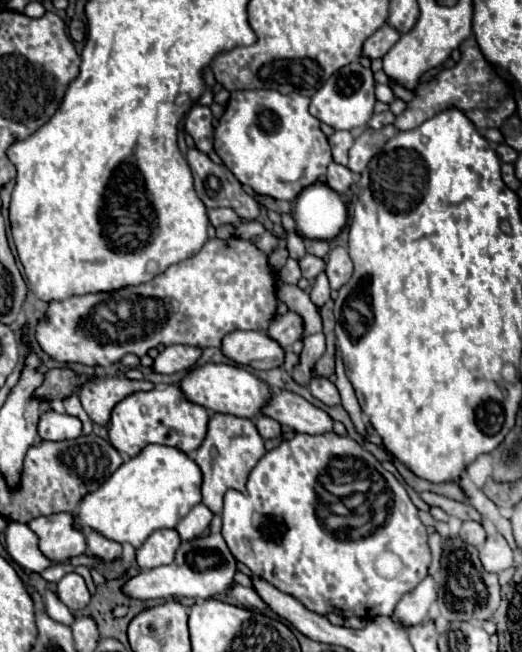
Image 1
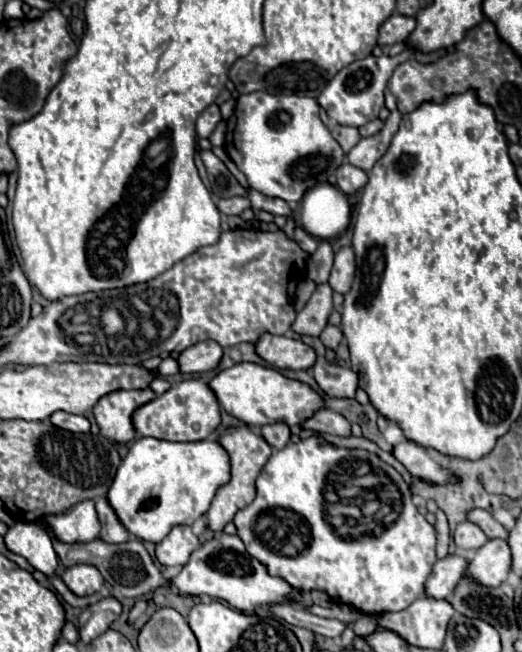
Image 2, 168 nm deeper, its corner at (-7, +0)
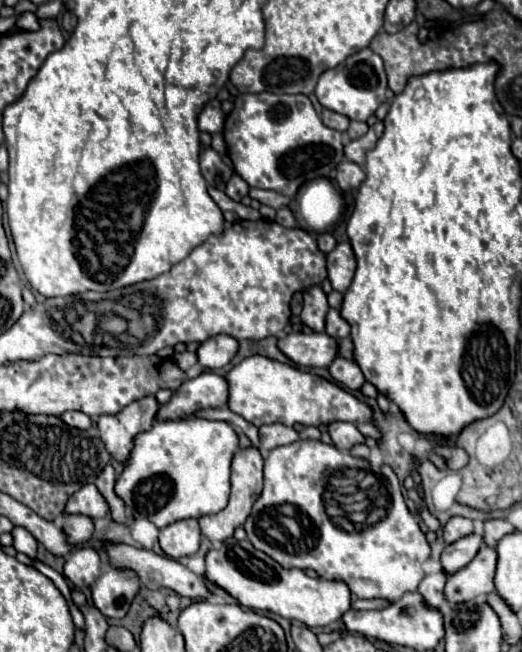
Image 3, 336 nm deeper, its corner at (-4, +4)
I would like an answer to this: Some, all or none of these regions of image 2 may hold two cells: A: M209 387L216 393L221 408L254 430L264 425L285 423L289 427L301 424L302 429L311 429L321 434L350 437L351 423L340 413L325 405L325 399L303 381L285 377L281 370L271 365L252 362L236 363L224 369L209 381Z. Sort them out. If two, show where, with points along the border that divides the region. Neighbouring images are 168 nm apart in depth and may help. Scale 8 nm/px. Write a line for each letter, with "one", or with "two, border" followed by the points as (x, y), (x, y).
A: two, border (326, 408), (321, 408), (310, 418), (300, 423)

